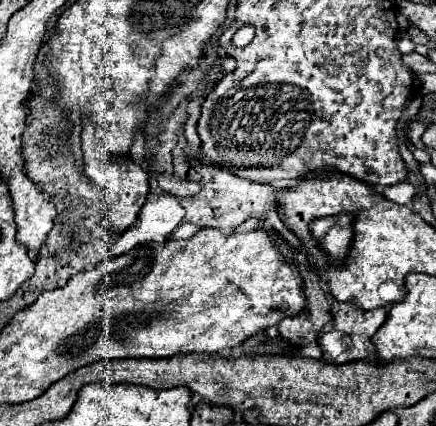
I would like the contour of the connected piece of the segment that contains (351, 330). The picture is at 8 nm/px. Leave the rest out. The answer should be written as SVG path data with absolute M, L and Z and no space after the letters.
M333 301L331 313L333 313L333 321L329 331L341 331L347 343L337 357L331 357L325 351L323 359L333 365L357 361L357 359L375 359L375 347L371 345L371 337L385 323L387 309L379 307L379 309L365 311L359 309L357 303Z

